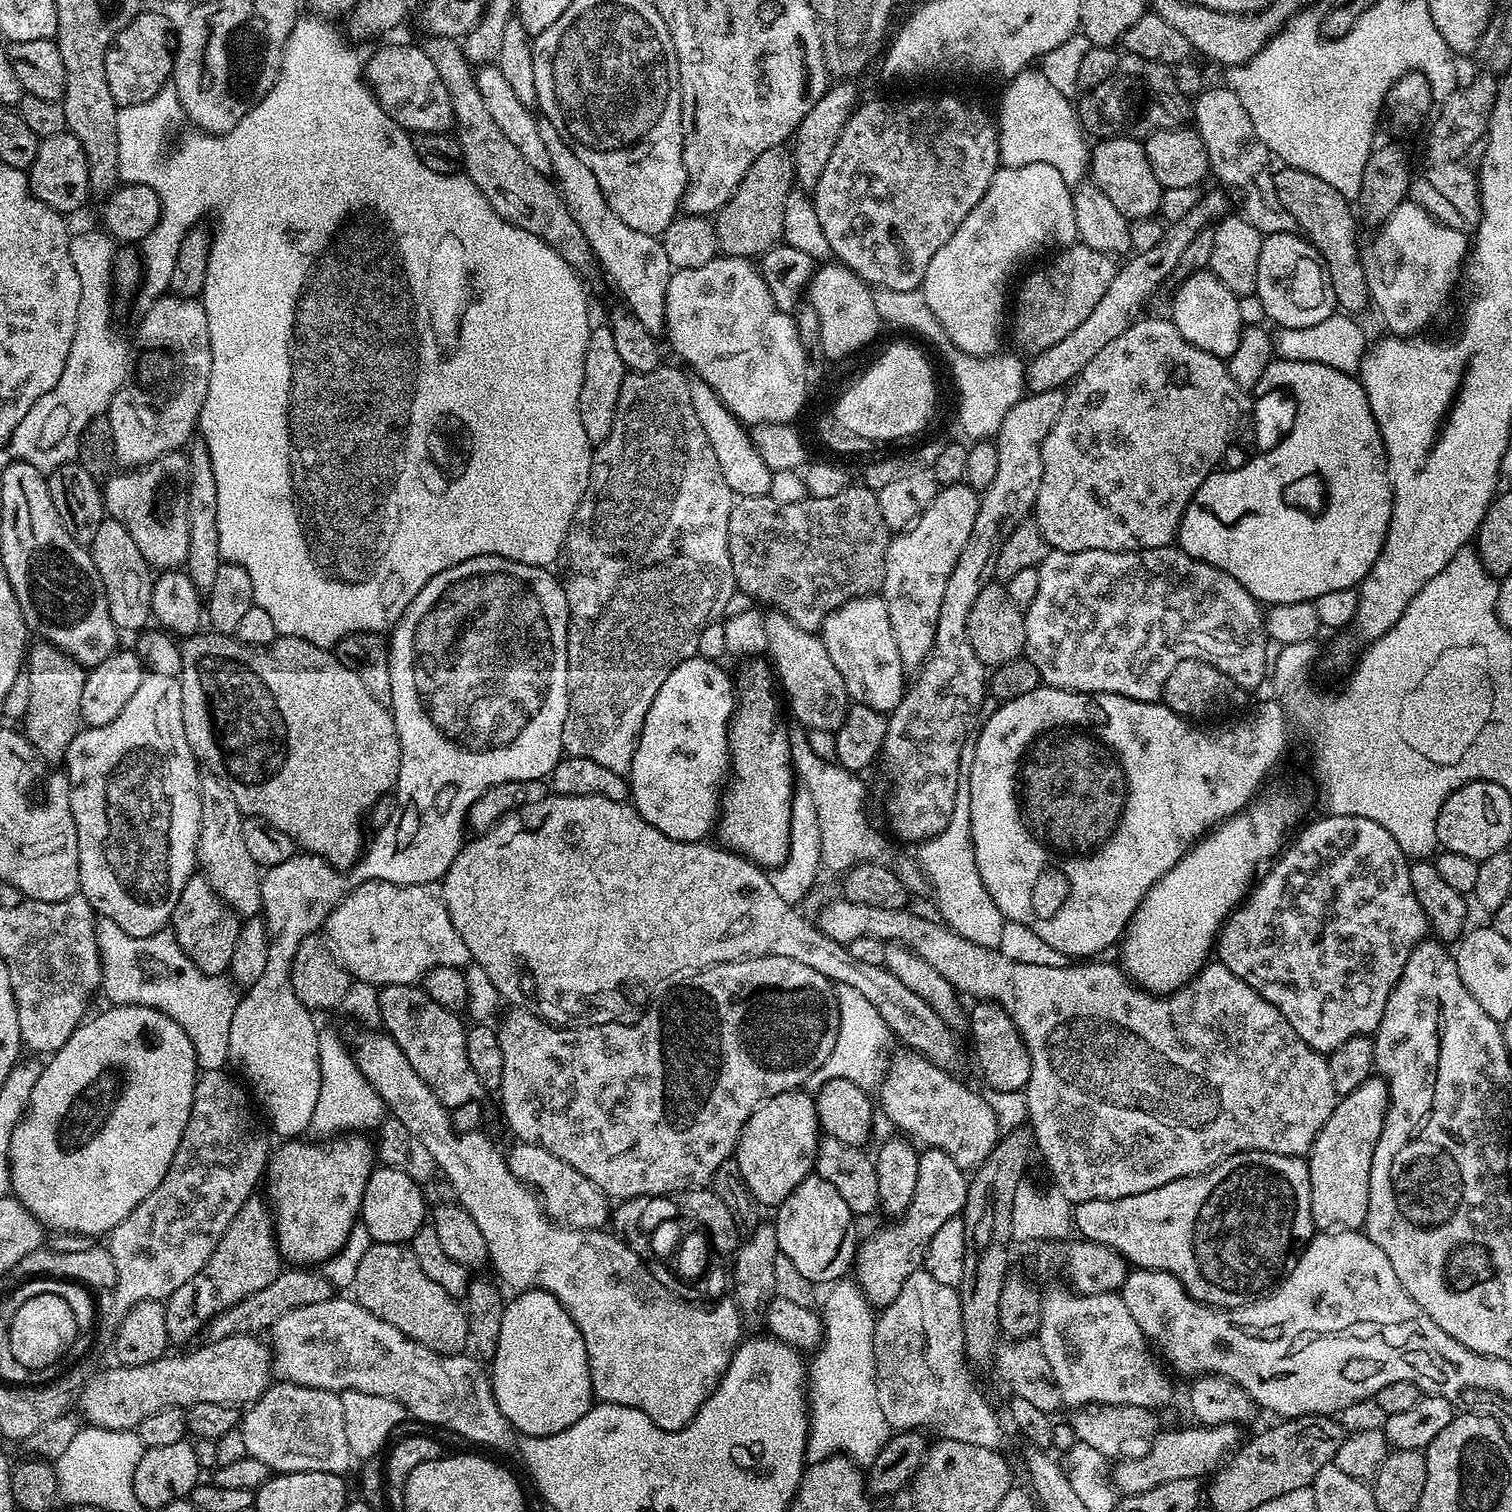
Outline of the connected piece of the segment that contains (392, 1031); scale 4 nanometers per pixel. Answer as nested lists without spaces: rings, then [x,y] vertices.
[[[385,984],[376,993],[380,1014],[378,1017],[383,1031],[392,1037],[392,1041],[401,1048],[418,1078],[434,1090],[434,1094],[442,1101],[445,1108],[451,1110],[466,1100],[479,1101],[480,1095],[485,1095],[485,1088],[478,1082],[474,1070],[470,1066],[470,1058],[466,1058],[466,1024],[460,1021],[461,1017],[455,1012],[446,1010],[446,1006],[438,1006],[430,994],[426,994],[423,987],[416,984]]]

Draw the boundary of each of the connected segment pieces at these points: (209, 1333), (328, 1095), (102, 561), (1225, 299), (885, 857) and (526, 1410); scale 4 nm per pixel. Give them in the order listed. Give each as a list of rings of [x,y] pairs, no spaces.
[[[292,1266],[278,1273],[274,1282],[270,1282],[270,1286],[265,1286],[263,1290],[258,1290],[258,1294],[250,1294],[246,1298],[242,1298],[242,1302],[219,1312],[206,1325],[206,1336],[209,1341],[213,1341],[227,1336],[264,1334],[271,1329],[272,1323],[282,1314],[286,1314],[290,1310],[298,1310],[302,1306],[314,1306],[314,1302],[326,1302],[333,1299],[333,1296],[332,1283],[323,1274],[314,1270],[305,1270],[300,1266]]]
[[[326,1030],[320,1032],[318,1046],[320,1059],[320,1089],[318,1090],[318,1106],[314,1106],[311,1131],[317,1132],[317,1137],[328,1138],[333,1134],[344,1134],[349,1130],[375,1129],[385,1119],[386,1109],[382,1098],[366,1082],[366,1078],[358,1070],[355,1055],[335,1036]]]
[[[106,518],[102,526],[94,533],[94,542],[90,545],[94,570],[98,570],[98,578],[102,578],[102,586],[106,590],[106,602],[110,606],[110,618],[121,633],[139,634],[149,627],[152,620],[152,581],[154,569],[142,558],[142,550],[138,550],[138,542],[122,526],[120,520]]]
[[[1211,270],[1192,272],[1179,281],[1180,289],[1172,300],[1170,319],[1178,334],[1186,338],[1198,350],[1206,350],[1206,354],[1214,354],[1227,358],[1238,350],[1240,334],[1244,331],[1245,321],[1240,321],[1242,309],[1239,299],[1219,280]]]
[[[793,727],[789,731],[789,738],[793,771],[799,777],[804,777],[804,788],[811,792],[817,811],[823,869],[843,874],[858,864],[882,865],[890,868],[911,895],[926,894],[930,885],[917,861],[906,856],[892,859],[891,844],[880,838],[879,832],[870,826],[864,808],[866,788],[860,780],[862,778],[848,772],[835,761],[817,756],[814,748],[810,746],[808,732],[803,727]]]
[[[529,1288],[507,1301],[502,1318],[502,1334],[498,1334],[495,1356],[491,1357],[490,1379],[498,1410],[521,1437],[558,1434],[594,1406],[594,1393],[584,1336],[572,1321],[570,1313],[543,1288]]]

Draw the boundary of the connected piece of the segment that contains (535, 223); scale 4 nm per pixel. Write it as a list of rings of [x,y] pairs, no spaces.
[[[428,36],[423,41],[422,47],[424,53],[433,63],[434,68],[439,74],[446,90],[451,94],[452,114],[454,117],[454,126],[456,133],[456,141],[460,145],[462,152],[462,164],[465,175],[469,176],[480,190],[484,197],[490,202],[491,208],[504,221],[517,225],[520,229],[526,230],[535,237],[542,238],[568,265],[583,272],[594,266],[595,255],[591,250],[586,235],[583,234],[580,225],[574,220],[570,210],[565,203],[558,186],[549,178],[544,176],[540,171],[534,170],[534,166],[526,161],[521,153],[514,147],[514,142],[503,134],[495,123],[494,118],[490,115],[490,110],[486,107],[486,102],[482,99],[475,82],[475,75],[471,63],[465,58],[461,45],[456,40],[451,40],[445,36]]]

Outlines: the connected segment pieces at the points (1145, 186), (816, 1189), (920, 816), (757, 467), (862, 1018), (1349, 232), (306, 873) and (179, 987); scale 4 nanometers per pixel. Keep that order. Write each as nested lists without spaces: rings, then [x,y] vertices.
[[[1110,136],[1099,141],[1090,152],[1090,180],[1114,202],[1114,207],[1130,222],[1155,217],[1160,210],[1161,186],[1150,170],[1143,143],[1131,136]]]
[[[809,1174],[778,1205],[775,1212],[774,1223],[780,1255],[790,1258],[790,1262],[794,1262],[794,1266],[812,1285],[831,1285],[847,1273],[844,1272],[847,1268],[849,1271],[853,1267],[857,1249],[840,1247],[852,1228],[854,1217],[842,1194],[838,1194],[838,1190],[830,1186],[830,1182],[826,1182],[821,1176]]]
[[[1059,388],[1025,394],[1008,411],[1006,418],[1002,418],[1002,426],[994,437],[998,450],[998,471],[994,474],[994,482],[990,482],[990,486],[980,496],[974,530],[970,530],[970,538],[966,546],[962,546],[962,554],[958,554],[958,563],[954,565],[954,571],[946,582],[934,646],[922,667],[915,673],[916,681],[913,684],[911,681],[902,702],[898,702],[894,711],[887,713],[882,764],[884,760],[888,767],[888,801],[884,808],[888,811],[888,824],[900,840],[926,841],[944,830],[946,822],[950,822],[950,814],[954,811],[954,794],[958,794],[962,746],[966,742],[966,734],[973,727],[972,719],[977,719],[986,695],[986,669],[978,654],[974,654],[974,646],[970,646],[970,638],[966,634],[966,618],[970,618],[970,606],[974,606],[978,594],[982,594],[987,584],[993,583],[1002,542],[1010,538],[1019,524],[1029,519],[1036,507],[1038,486],[1042,482],[1042,442],[1046,442],[1046,434],[1050,434],[1058,414],[1062,414],[1064,397],[1065,393]]]
[[[692,378],[688,385],[694,412],[698,414],[698,422],[702,422],[702,430],[706,430],[706,438],[718,457],[718,466],[722,469],[722,478],[726,478],[726,486],[730,486],[737,497],[767,494],[773,473],[762,460],[762,454],[758,454],[749,429],[724,405],[719,394],[705,380]]]
[[[845,984],[836,988],[836,1005],[840,1008],[838,1038],[834,1042],[834,1050],[830,1050],[830,1058],[822,1062],[819,1075],[824,1078],[845,1076],[850,1078],[850,1082],[866,1090],[875,1089],[884,1079],[886,1071],[884,1051],[888,1048],[888,1040],[890,1041],[886,1022],[880,1017],[878,1010],[874,1010],[874,1006],[870,1006],[870,1002],[866,1002],[866,998],[858,994],[858,990]]]
[[[1287,166],[1277,169],[1276,177],[1270,183],[1271,191],[1276,194],[1277,204],[1290,213],[1297,229],[1303,233],[1308,243],[1320,251],[1328,271],[1330,286],[1334,286],[1337,309],[1353,318],[1360,318],[1370,308],[1372,295],[1364,273],[1362,244],[1356,241],[1357,213],[1353,205],[1345,196],[1338,194],[1338,190],[1330,186],[1330,182],[1322,182],[1322,178],[1314,178],[1314,174],[1306,174]]]
[[[295,854],[288,861],[282,862],[263,873],[260,881],[262,902],[260,911],[264,917],[266,934],[268,935],[268,961],[266,970],[262,970],[262,978],[254,982],[251,991],[256,994],[288,994],[292,992],[292,963],[294,954],[298,954],[298,946],[302,946],[302,938],[319,933],[324,921],[338,906],[338,902],[346,895],[343,871],[337,871],[335,866],[325,862],[322,857],[309,854]]]
[[[97,916],[96,941],[100,951],[100,965],[103,966],[104,974],[102,992],[103,995],[108,995],[107,1003],[109,1005],[146,1006],[158,1010],[169,1016],[174,1022],[178,1022],[178,1026],[182,1026],[182,1030],[186,1030],[190,1042],[194,1046],[196,1062],[201,1069],[219,1072],[229,1063],[230,1030],[238,992],[233,981],[227,975],[207,976],[205,972],[198,970],[198,966],[194,966],[194,962],[190,962],[188,955],[180,949],[170,930],[161,930],[149,936],[131,936],[126,934],[126,930],[122,930],[122,926],[110,922],[110,918]]]

